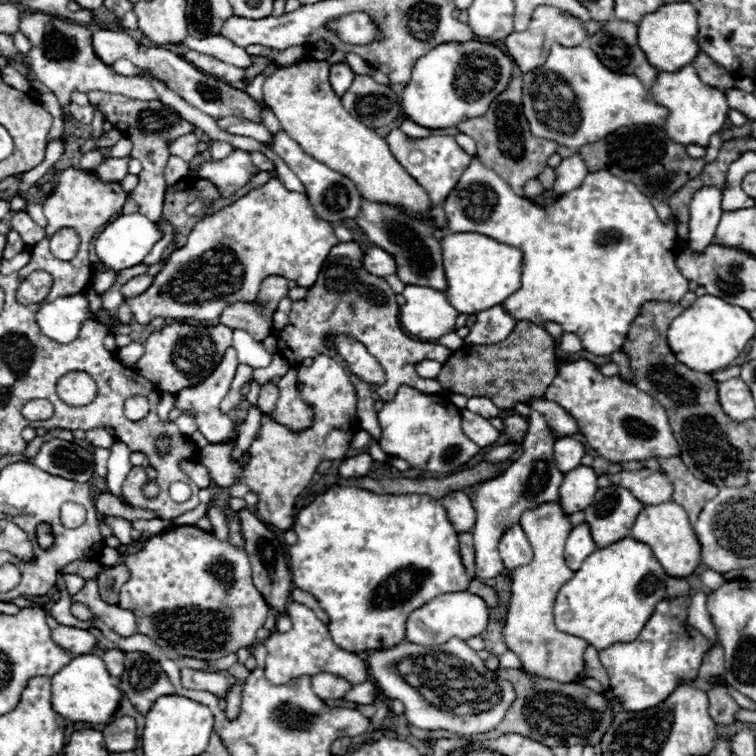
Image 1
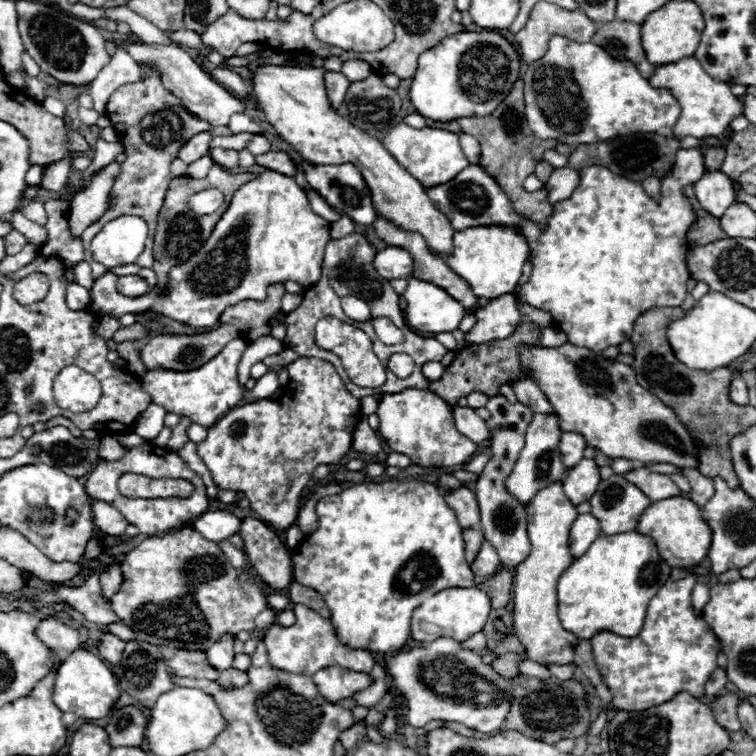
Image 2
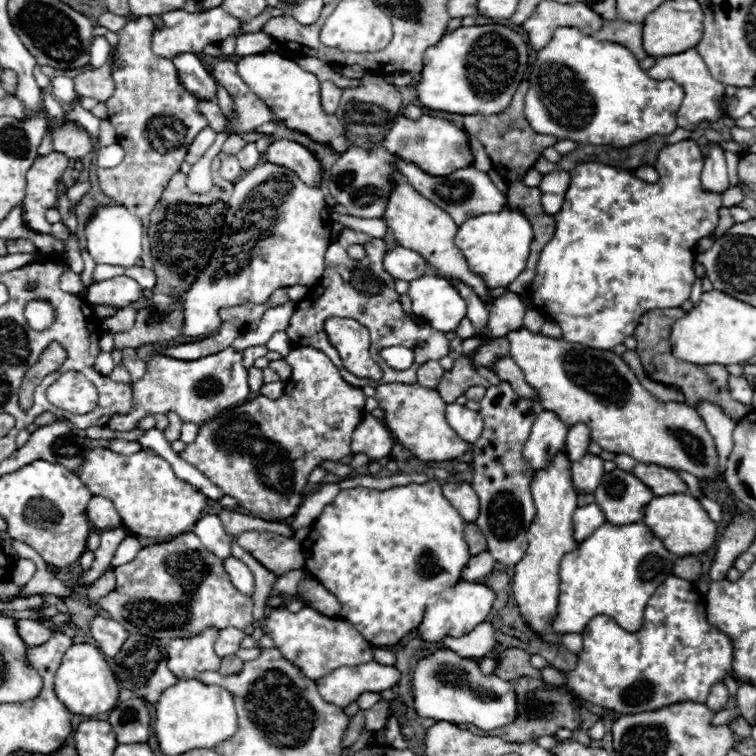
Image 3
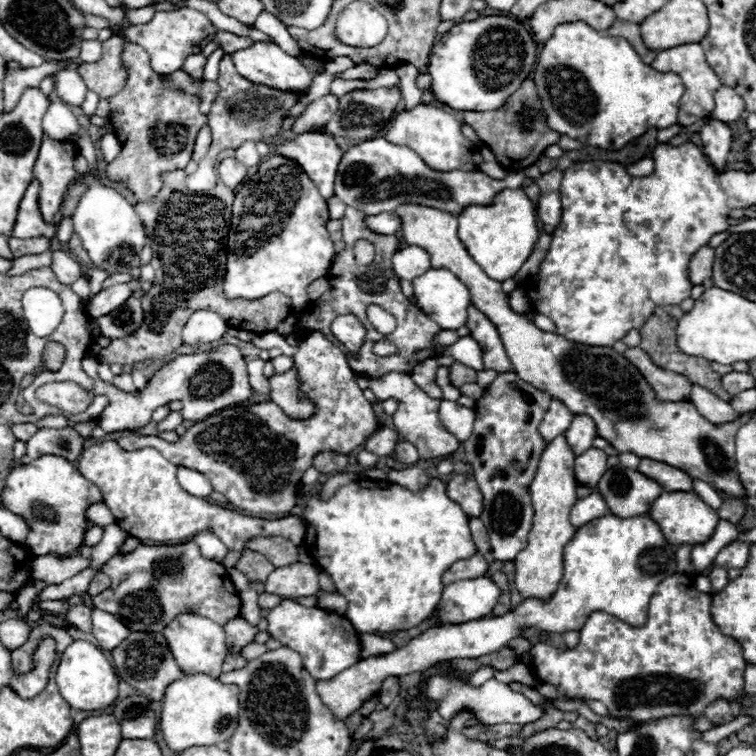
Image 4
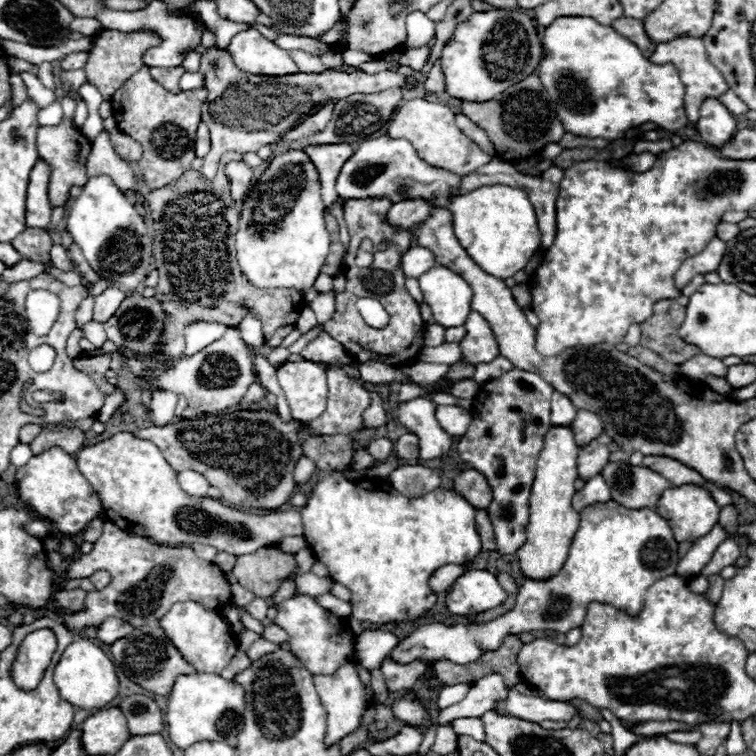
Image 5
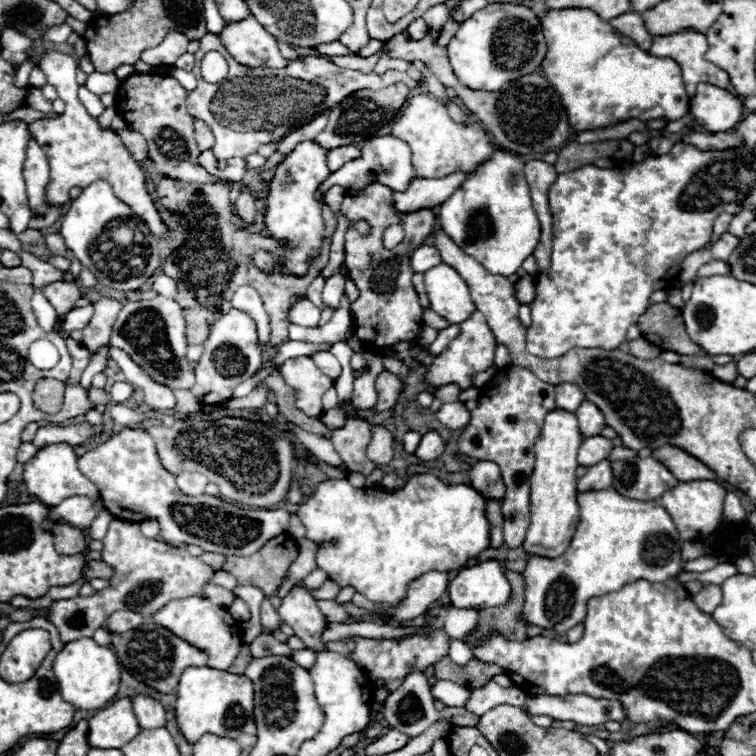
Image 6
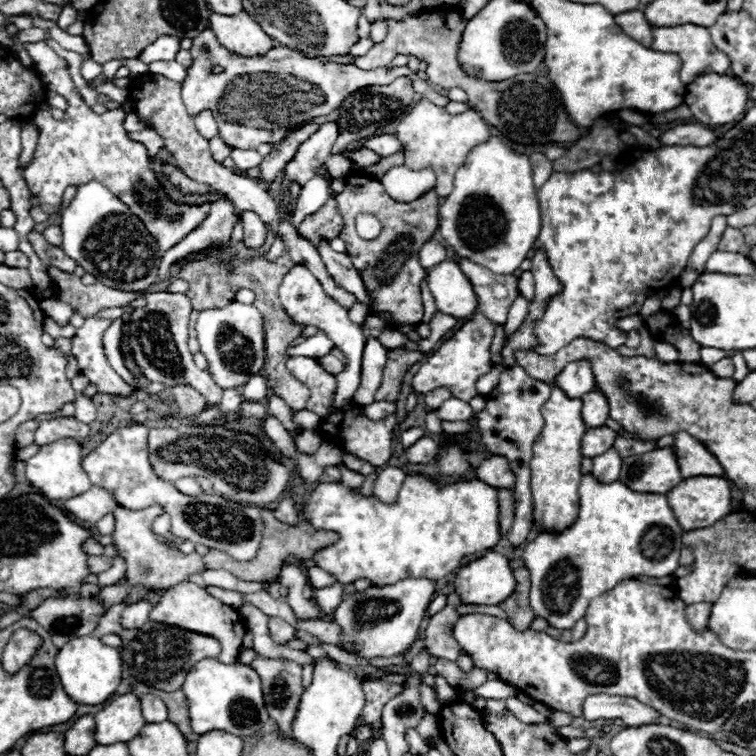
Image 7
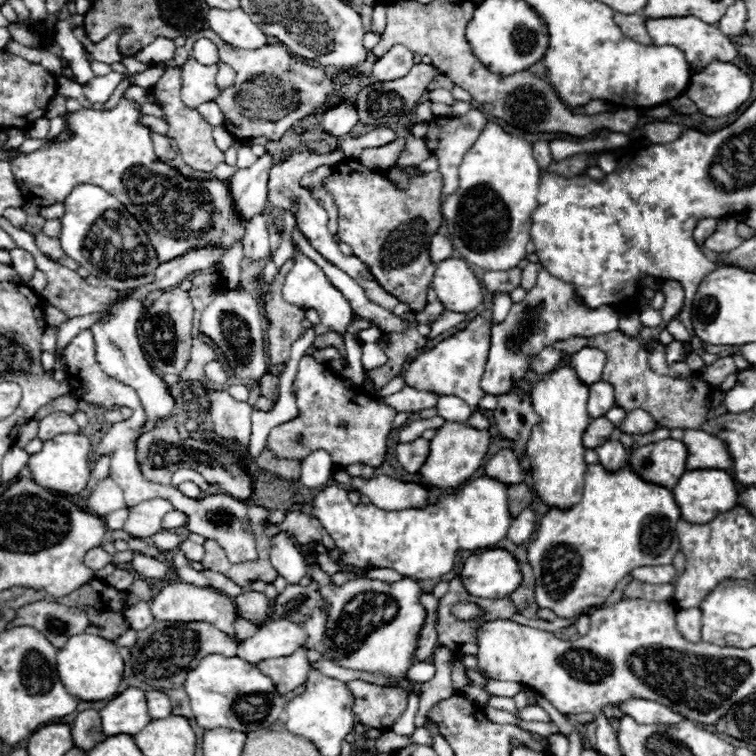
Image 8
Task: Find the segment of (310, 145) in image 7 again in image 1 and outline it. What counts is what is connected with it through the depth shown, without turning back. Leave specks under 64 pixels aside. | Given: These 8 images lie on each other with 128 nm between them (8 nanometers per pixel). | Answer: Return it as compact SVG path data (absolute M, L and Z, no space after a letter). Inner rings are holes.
M272 178L266 186L252 190L234 204L206 214L198 222L198 226L192 228L188 242L182 248L174 250L164 268L154 276L150 290L146 290L146 294L140 294L138 298L126 298L126 304L130 306L138 324L150 324L150 320L158 316L214 320L228 304L254 302L266 276L284 276L288 280L294 280L298 286L310 288L316 282L326 256L336 244L338 238L334 234L334 228L328 222L314 218L308 198L300 192L286 190L278 178ZM94 270L92 288L94 288L98 294L104 294L110 286L112 286L112 272L98 272L98 270Z

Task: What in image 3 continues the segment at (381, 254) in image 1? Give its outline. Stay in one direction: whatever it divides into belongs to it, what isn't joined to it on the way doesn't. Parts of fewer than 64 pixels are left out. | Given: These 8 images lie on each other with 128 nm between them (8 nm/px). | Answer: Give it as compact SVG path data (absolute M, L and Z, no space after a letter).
M396 246L386 252L384 256L384 270L396 280L416 280L426 274L428 262L414 250Z

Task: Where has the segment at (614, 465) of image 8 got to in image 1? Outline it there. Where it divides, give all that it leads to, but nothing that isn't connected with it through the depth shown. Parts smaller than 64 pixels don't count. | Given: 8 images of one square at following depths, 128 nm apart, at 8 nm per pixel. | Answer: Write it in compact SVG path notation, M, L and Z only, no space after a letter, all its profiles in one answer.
M580 524L568 536L564 560L566 560L568 568L576 572L582 566L582 562L586 560L586 556L590 556L594 550L596 550L596 544L588 532L588 524Z

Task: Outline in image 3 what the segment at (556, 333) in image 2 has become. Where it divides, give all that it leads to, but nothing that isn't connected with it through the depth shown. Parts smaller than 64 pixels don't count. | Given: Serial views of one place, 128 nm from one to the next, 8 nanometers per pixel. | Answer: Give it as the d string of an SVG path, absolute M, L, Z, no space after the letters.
M526 310L524 314L524 328L528 328L534 334L540 334L542 328L542 320L540 320L540 312L536 310Z

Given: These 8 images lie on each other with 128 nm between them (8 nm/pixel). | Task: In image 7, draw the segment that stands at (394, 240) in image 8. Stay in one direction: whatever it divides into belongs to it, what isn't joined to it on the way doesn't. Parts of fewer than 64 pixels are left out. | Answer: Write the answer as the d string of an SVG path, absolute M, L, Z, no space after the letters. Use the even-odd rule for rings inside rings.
M352 172L344 180L342 194L336 196L338 210L344 218L344 228L340 238L346 242L346 254L352 258L354 268L360 272L366 292L372 300L370 312L390 312L390 326L406 326L406 324L420 324L422 314L422 300L420 300L420 282L426 278L426 270L418 262L418 250L432 238L438 228L438 204L440 198L436 190L430 190L422 198L402 204L392 200L384 186L370 178L364 172ZM358 214L372 214L382 224L382 234L374 240L362 240L356 234L354 218Z

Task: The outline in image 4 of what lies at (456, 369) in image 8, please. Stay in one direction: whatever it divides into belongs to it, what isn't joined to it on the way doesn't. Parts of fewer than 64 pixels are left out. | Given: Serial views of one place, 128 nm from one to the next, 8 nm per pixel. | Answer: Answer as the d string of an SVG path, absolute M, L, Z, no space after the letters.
M474 304L468 310L466 326L470 328L470 336L482 348L482 358L484 358L486 368L496 370L498 374L514 372L514 366L512 366L510 358L506 356L506 350L504 350L504 344L500 340L500 334L496 330L496 326Z

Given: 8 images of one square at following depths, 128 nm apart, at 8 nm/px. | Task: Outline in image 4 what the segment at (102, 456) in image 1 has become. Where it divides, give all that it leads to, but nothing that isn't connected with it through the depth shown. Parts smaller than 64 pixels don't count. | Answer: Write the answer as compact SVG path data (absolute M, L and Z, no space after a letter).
M310 334L308 338L304 338L304 340L298 344L298 352L296 352L292 358L294 358L294 368L298 370L298 376L300 376L300 392L308 394L310 400L314 400L314 404L316 404L316 412L314 412L310 418L304 418L304 420L292 420L292 418L288 418L288 416L284 414L282 408L278 408L278 404L274 404L274 402L258 402L258 404L252 404L252 406L224 408L224 410L216 412L214 416L210 416L210 418L206 418L206 420L202 420L202 422L198 422L198 424L192 424L192 426L186 430L186 434L184 434L176 444L168 444L168 442L164 442L164 440L158 438L158 436L136 436L136 434L130 434L130 436L122 436L122 438L118 440L118 446L120 446L122 450L138 450L138 448L146 448L146 446L150 446L150 448L156 448L158 452L162 452L162 454L164 454L170 462L174 462L176 466L186 466L186 468L192 468L192 470L202 472L202 474L212 482L212 488L214 488L216 492L224 494L224 496L228 498L228 502L234 504L236 508L250 510L250 512L290 514L290 510L296 506L296 496L298 496L296 492L298 492L302 474L312 466L312 458L314 458L318 452L322 452L322 450L332 450L332 452L338 452L338 454L350 454L350 452L354 452L356 448L360 448L362 442L364 442L376 428L378 428L376 416L374 416L374 412L372 412L372 404L364 398L364 392L358 388L358 384L356 384L356 376L354 376L354 372L348 368L347 355L337 346L332 344L332 342L328 342L322 334Z

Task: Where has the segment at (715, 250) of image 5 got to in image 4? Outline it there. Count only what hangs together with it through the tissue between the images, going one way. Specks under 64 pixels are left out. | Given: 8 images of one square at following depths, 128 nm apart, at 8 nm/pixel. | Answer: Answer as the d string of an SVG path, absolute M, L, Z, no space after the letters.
M704 246L700 248L690 264L688 264L688 270L690 270L690 282L692 284L702 284L706 278L712 276L712 260L714 260L714 250Z

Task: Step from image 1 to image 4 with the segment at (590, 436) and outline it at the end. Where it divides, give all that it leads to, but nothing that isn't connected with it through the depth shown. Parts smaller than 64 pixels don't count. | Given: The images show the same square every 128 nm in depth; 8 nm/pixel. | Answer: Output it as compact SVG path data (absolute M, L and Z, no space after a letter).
M402 204L396 208L396 214L402 220L404 242L424 248L430 254L432 268L446 268L466 284L472 304L496 324L506 354L522 380L548 392L552 400L560 400L574 416L590 416L598 436L608 440L618 452L632 452L640 458L666 462L692 478L712 484L716 490L744 496L738 472L734 472L734 434L738 426L750 420L752 412L742 414L730 424L714 426L698 414L692 402L658 402L638 368L614 348L588 346L570 342L560 334L542 332L534 322L510 310L508 294L502 292L502 284L488 278L458 240L458 218L454 214L422 204Z

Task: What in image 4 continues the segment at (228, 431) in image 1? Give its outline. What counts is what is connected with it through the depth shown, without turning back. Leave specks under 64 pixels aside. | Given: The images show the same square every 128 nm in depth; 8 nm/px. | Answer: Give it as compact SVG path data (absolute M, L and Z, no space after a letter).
M222 344L218 348L212 348L208 352L198 354L180 354L166 366L162 366L154 376L146 382L146 388L142 388L138 394L128 394L118 388L114 388L108 382L102 382L98 378L98 362L92 356L86 356L82 360L82 368L90 378L94 378L94 390L108 396L108 406L98 418L98 426L102 426L106 432L122 432L122 430L140 430L144 428L152 412L158 406L164 406L168 402L180 400L182 402L182 418L184 422L200 422L212 412L240 404L250 398L252 388L248 384L248 372L246 372L246 360L242 358L240 350L232 344Z

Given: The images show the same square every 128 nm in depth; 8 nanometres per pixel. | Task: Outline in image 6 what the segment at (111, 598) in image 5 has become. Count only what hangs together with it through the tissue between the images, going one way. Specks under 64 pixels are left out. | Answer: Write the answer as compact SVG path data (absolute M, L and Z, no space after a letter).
M112 520L102 544L102 562L106 562L114 570L110 586L102 588L94 596L58 600L50 606L48 618L50 622L54 622L54 626L58 626L62 642L92 638L92 634L102 628L106 618L116 610L134 610L148 618L170 600L186 596L206 598L204 586L214 576L214 568L202 562L198 556L188 554L186 548L176 548L166 542L142 536L140 524Z

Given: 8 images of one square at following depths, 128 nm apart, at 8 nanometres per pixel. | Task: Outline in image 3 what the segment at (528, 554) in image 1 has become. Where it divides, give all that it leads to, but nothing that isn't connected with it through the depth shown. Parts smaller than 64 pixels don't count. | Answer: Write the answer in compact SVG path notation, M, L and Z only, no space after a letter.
M506 382L490 386L486 390L486 396L480 400L484 430L482 436L472 444L474 452L472 488L476 490L480 500L480 514L476 524L486 534L488 552L494 556L494 560L506 566L514 566L520 562L520 558L524 558L528 550L526 530L536 516L530 496L532 470L530 466L526 466L526 460L522 458L522 448L530 436L532 422L542 410L544 408L540 402L518 398L510 388L510 384Z

